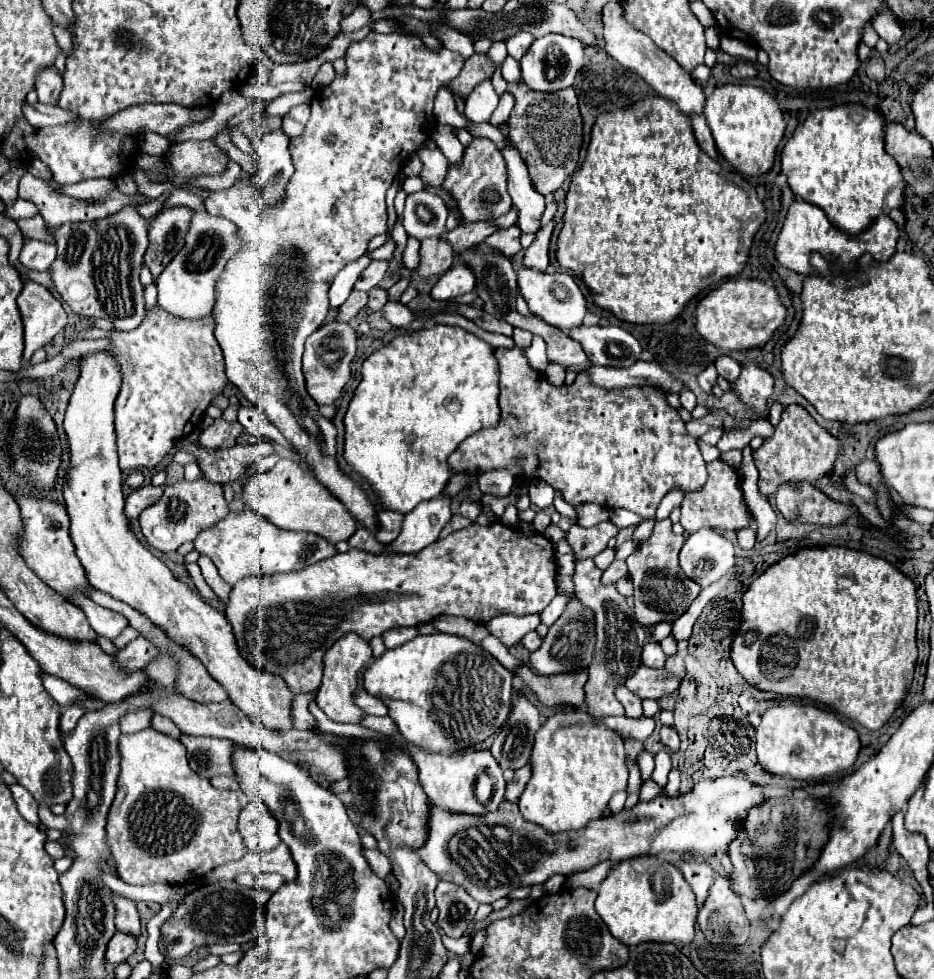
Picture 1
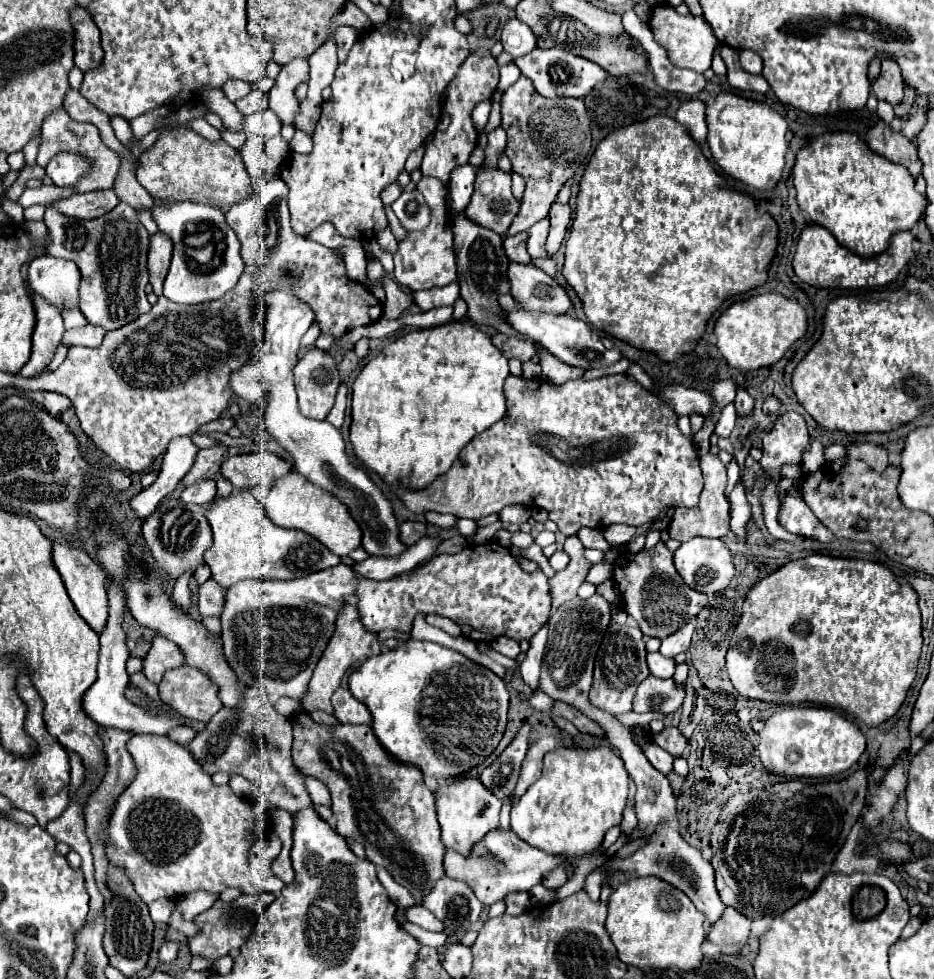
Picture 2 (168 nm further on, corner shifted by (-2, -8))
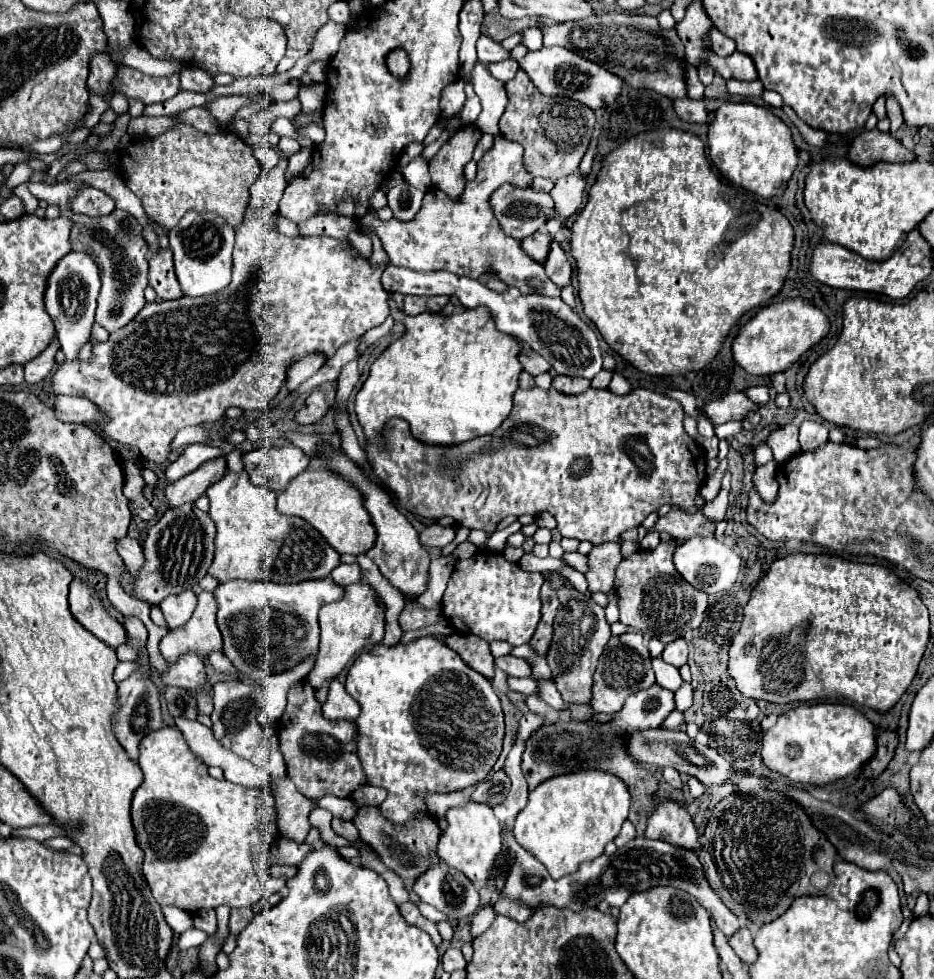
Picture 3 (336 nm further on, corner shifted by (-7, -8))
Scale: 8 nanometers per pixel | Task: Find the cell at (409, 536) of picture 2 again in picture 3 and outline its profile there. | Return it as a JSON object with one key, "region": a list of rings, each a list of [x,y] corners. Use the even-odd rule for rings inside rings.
{"region":[[[429,525],[419,533],[421,543],[427,545],[435,545],[435,547],[445,547],[455,539],[455,527],[443,527],[443,525]]]}

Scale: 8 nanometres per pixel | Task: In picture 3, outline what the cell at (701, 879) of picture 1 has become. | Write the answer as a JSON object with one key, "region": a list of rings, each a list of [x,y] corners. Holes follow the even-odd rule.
{"region":[[[503,825],[503,843],[509,851],[515,851],[515,859],[511,871],[505,881],[503,895],[507,899],[521,899],[523,903],[535,905],[553,905],[553,907],[569,907],[579,911],[583,907],[597,907],[599,901],[607,901],[611,907],[621,907],[633,891],[645,891],[655,885],[669,885],[681,891],[691,893],[711,915],[715,925],[729,937],[739,927],[739,919],[729,911],[729,907],[721,901],[721,897],[709,887],[705,879],[703,865],[699,861],[697,851],[677,847],[665,841],[631,841],[625,847],[619,847],[613,855],[601,855],[591,863],[583,863],[581,869],[563,879],[553,879],[541,861],[537,861],[529,851],[521,849],[513,837],[513,827]]]}

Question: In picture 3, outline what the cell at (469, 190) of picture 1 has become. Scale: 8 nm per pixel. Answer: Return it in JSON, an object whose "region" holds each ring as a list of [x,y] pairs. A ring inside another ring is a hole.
{"region":[[[501,185],[489,199],[493,215],[501,229],[513,239],[525,239],[535,233],[553,213],[553,201],[549,193],[537,193],[533,189],[521,189],[515,185]]]}

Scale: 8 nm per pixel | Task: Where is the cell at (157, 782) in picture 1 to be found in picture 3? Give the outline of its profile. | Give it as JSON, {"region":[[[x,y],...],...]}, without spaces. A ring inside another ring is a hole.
{"region":[[[163,727],[141,739],[139,767],[143,771],[143,783],[133,795],[131,821],[137,837],[137,845],[145,853],[143,875],[155,895],[155,901],[163,905],[177,905],[189,913],[199,909],[215,909],[219,905],[251,907],[261,899],[261,883],[255,873],[253,857],[269,849],[269,835],[263,833],[257,801],[263,791],[247,789],[231,781],[213,779],[207,773],[207,765],[189,751],[181,731],[177,727]]]}

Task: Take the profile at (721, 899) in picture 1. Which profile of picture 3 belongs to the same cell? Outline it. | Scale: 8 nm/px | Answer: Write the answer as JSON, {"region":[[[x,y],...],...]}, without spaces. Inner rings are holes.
{"region":[[[741,927],[733,937],[729,937],[729,945],[745,963],[753,963],[757,959],[757,949],[753,945],[753,937],[747,927]]]}

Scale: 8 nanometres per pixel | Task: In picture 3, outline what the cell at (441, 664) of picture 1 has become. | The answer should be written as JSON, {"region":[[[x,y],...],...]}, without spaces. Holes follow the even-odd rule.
{"region":[[[433,637],[397,643],[393,647],[377,645],[363,651],[347,673],[345,689],[361,705],[361,715],[355,723],[359,727],[357,753],[363,771],[369,785],[387,789],[387,799],[379,807],[381,813],[397,825],[409,821],[415,813],[427,813],[425,803],[417,801],[417,791],[447,793],[477,785],[487,777],[501,755],[505,717],[501,711],[501,699],[493,689],[491,679],[467,667],[453,649]]]}

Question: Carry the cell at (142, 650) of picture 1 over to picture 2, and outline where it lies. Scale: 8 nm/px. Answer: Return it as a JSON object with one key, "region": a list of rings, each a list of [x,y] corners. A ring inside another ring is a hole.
{"region":[[[156,635],[152,649],[144,657],[144,675],[152,683],[160,683],[168,669],[182,667],[184,663],[186,663],[186,659],[184,659],[184,653],[180,651],[180,647],[176,647],[176,643],[172,643],[170,639]]]}

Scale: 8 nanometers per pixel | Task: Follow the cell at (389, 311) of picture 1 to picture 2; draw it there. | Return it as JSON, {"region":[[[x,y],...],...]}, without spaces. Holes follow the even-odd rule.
{"region":[[[366,259],[366,271],[368,271],[368,277],[370,277],[372,281],[380,283],[380,275],[384,273],[380,261],[376,261],[376,259]]]}

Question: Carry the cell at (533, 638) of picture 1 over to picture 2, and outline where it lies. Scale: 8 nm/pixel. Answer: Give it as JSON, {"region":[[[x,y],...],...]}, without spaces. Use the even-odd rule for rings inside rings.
{"region":[[[498,637],[498,639],[494,639],[494,641],[492,641],[492,647],[494,647],[498,653],[502,653],[502,655],[506,655],[506,657],[510,657],[510,659],[514,659],[514,657],[520,653],[518,643],[516,643],[514,639],[508,639],[508,637]]]}

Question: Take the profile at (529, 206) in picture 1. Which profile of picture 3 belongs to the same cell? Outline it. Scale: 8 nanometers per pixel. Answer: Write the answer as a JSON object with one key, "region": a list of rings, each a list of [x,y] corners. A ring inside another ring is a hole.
{"region":[[[551,241],[551,245],[549,245],[545,271],[557,287],[565,287],[571,283],[571,265],[569,265],[569,261],[557,241]]]}

